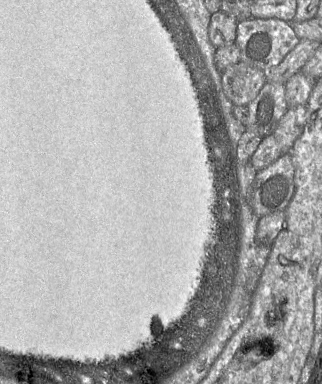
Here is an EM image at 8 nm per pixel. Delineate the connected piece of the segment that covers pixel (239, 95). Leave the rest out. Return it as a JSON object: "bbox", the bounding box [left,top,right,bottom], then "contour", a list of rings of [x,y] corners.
{"bbox":[222,61,267,106],"contour":[[[245,61],[227,67],[222,72],[222,87],[235,106],[248,106],[267,82],[267,72]]]}

